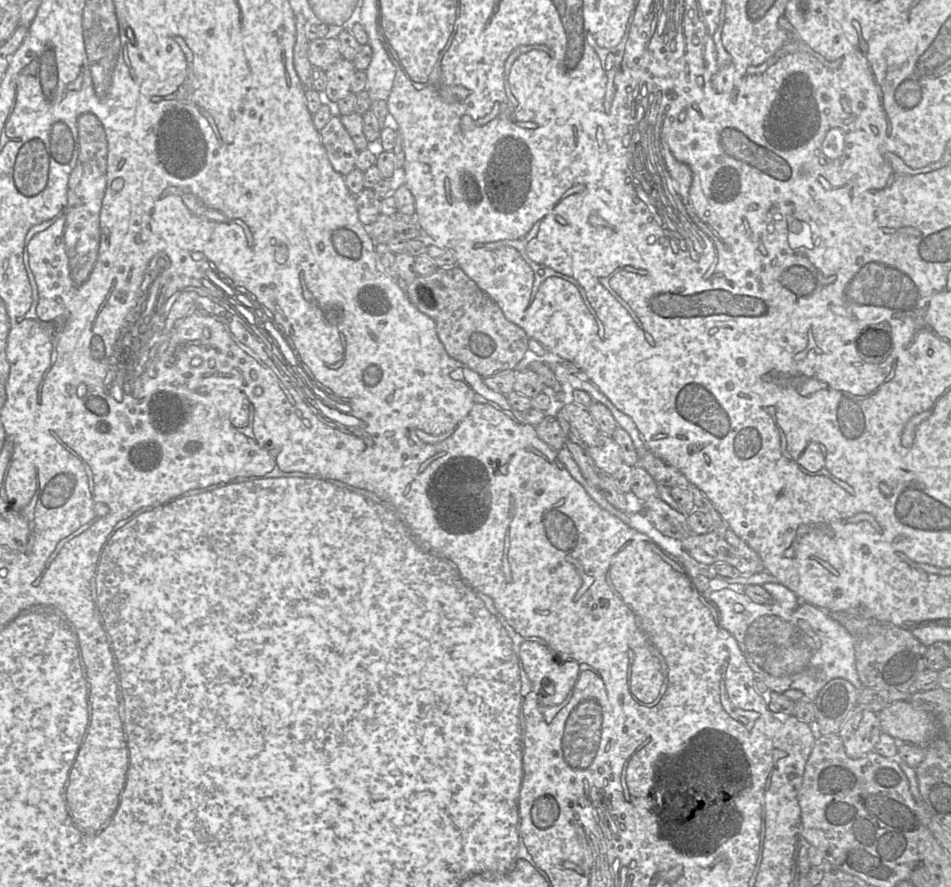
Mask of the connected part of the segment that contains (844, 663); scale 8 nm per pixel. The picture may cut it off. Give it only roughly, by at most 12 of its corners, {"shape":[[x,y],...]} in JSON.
{"shape":[[783,584],[708,597],[753,672],[864,686],[854,637]]}

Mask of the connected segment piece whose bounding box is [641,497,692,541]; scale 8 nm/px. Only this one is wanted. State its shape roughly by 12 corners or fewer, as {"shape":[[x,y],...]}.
{"shape":[[660,497],[641,513],[663,535],[680,541],[692,531],[685,514]]}

